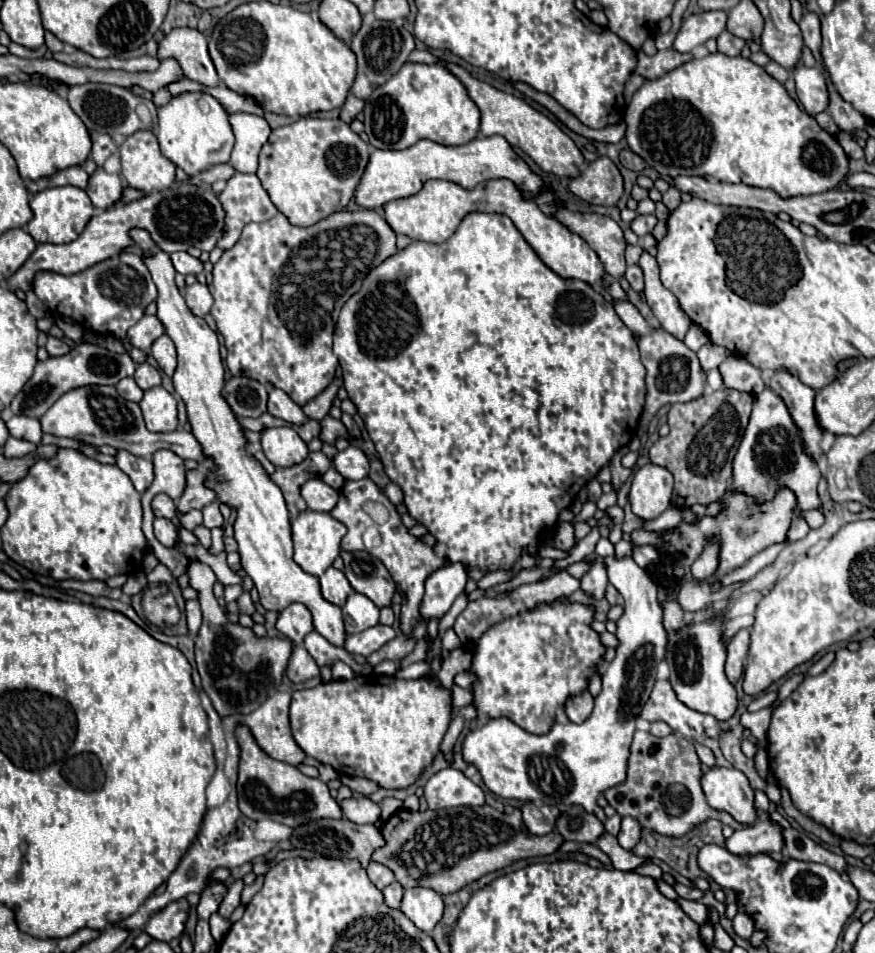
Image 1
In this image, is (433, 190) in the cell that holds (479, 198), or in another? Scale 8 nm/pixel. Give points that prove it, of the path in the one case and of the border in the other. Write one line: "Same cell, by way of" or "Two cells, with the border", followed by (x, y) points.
Same cell, by way of (454, 201)

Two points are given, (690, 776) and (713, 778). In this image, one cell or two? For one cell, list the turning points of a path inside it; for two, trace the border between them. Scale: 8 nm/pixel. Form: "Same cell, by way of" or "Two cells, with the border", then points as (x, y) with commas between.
Two cells, with the border (705, 768), (702, 777), (702, 787), (707, 804), (717, 812), (730, 814), (733, 820), (741, 826)

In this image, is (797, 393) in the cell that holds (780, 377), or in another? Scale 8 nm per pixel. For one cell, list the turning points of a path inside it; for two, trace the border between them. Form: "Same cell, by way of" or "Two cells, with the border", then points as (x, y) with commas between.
Same cell, by way of (788, 386)

